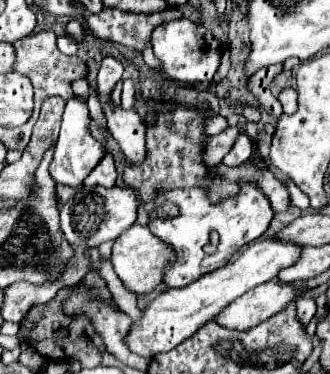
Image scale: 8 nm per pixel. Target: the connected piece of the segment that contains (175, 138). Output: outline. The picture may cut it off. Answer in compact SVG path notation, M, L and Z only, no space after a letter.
M164 104L158 108L158 124L148 126L146 132L146 160L142 166L130 166L126 164L124 170L124 184L132 186L138 196L140 204L148 204L156 200L158 194L176 190L176 188L190 188L190 186L206 186L210 188L210 200L218 202L224 196L236 194L238 184L236 182L226 182L226 180L206 180L208 168L200 168L202 160L202 144L206 136L220 134L222 130L228 128L228 120L220 114L214 114L212 118L204 118L192 110L170 110Z

